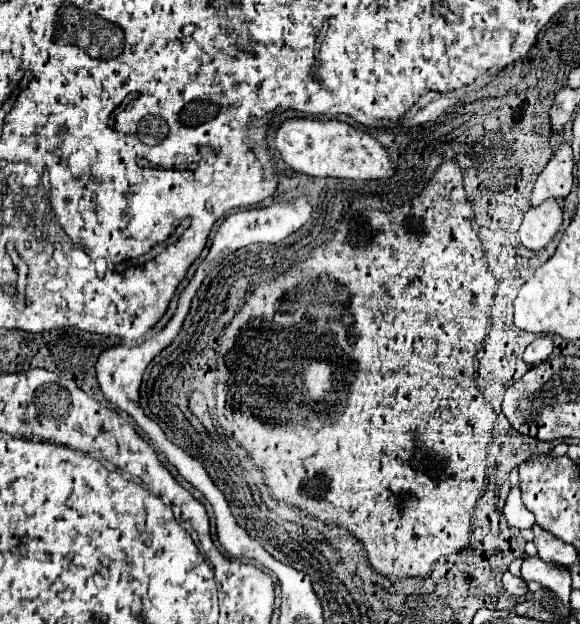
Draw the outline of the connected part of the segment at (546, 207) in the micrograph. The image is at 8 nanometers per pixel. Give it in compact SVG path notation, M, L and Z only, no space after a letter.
M546 200L538 208L530 208L520 226L520 240L528 250L542 250L554 238L562 224L562 210L558 202Z

